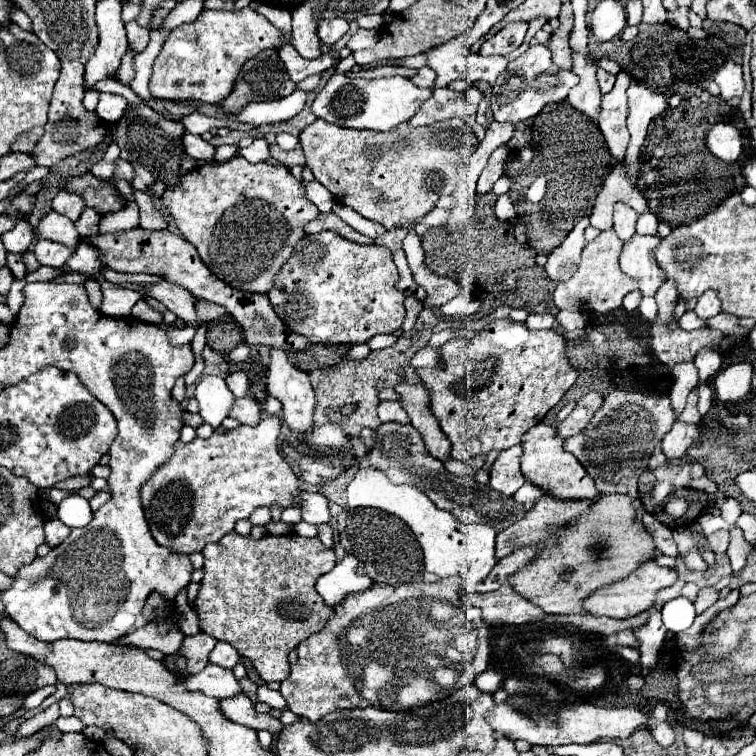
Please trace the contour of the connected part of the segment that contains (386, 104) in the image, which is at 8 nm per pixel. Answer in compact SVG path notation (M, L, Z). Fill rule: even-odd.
M336 73L328 79L324 89L316 95L312 103L312 113L328 123L350 129L374 129L390 131L398 123L408 121L414 111L432 95L430 89L420 89L406 77L386 77L386 79L352 79Z

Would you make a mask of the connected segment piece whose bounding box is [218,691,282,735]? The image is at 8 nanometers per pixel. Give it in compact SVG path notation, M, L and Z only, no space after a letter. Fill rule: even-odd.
M240 691L240 695L234 695L230 699L218 699L218 709L222 711L222 715L234 723L252 727L252 729L266 729L272 735L282 731L282 725L278 719L274 719L268 713L258 713L254 709L254 703L250 701L250 697L246 693Z

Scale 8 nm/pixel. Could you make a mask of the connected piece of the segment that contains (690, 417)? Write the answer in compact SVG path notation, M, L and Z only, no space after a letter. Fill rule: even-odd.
M692 391L690 395L688 395L688 399L686 399L686 407L684 407L684 411L680 413L680 417L678 417L678 421L682 421L682 423L690 423L690 425L694 425L694 423L700 423L700 413L698 413L698 409L696 409L696 393Z

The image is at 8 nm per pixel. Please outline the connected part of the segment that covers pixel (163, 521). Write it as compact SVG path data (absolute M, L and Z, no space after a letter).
M266 417L254 427L240 425L224 433L214 431L208 439L196 437L190 443L176 441L170 461L142 489L144 513L158 545L178 555L192 555L208 543L220 541L238 519L246 519L258 507L272 507L274 503L282 511L300 507L302 503L296 501L298 477L276 443L280 425L278 417Z

